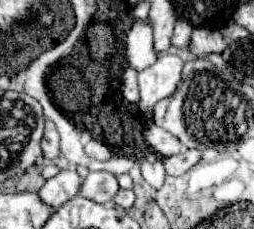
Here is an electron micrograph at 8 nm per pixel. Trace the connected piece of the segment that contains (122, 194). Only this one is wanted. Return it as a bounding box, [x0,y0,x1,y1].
[113,189,135,209]

